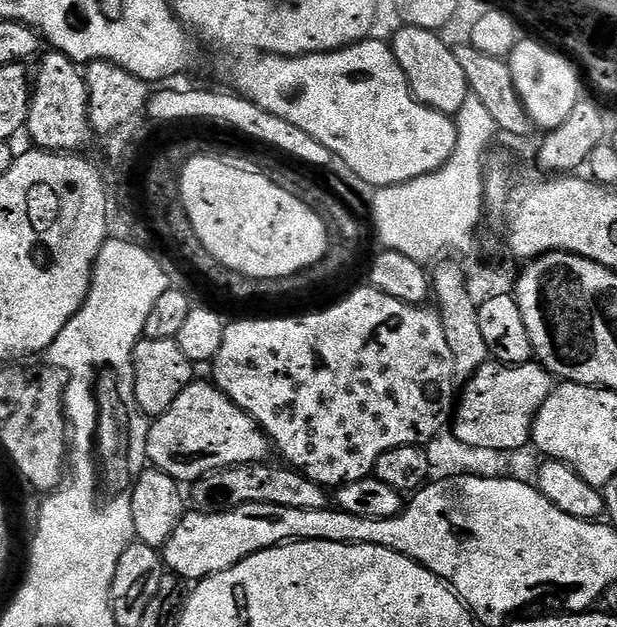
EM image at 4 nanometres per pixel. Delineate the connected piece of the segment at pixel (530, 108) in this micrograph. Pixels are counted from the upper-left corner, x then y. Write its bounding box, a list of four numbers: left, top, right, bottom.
[509,39,581,131]

